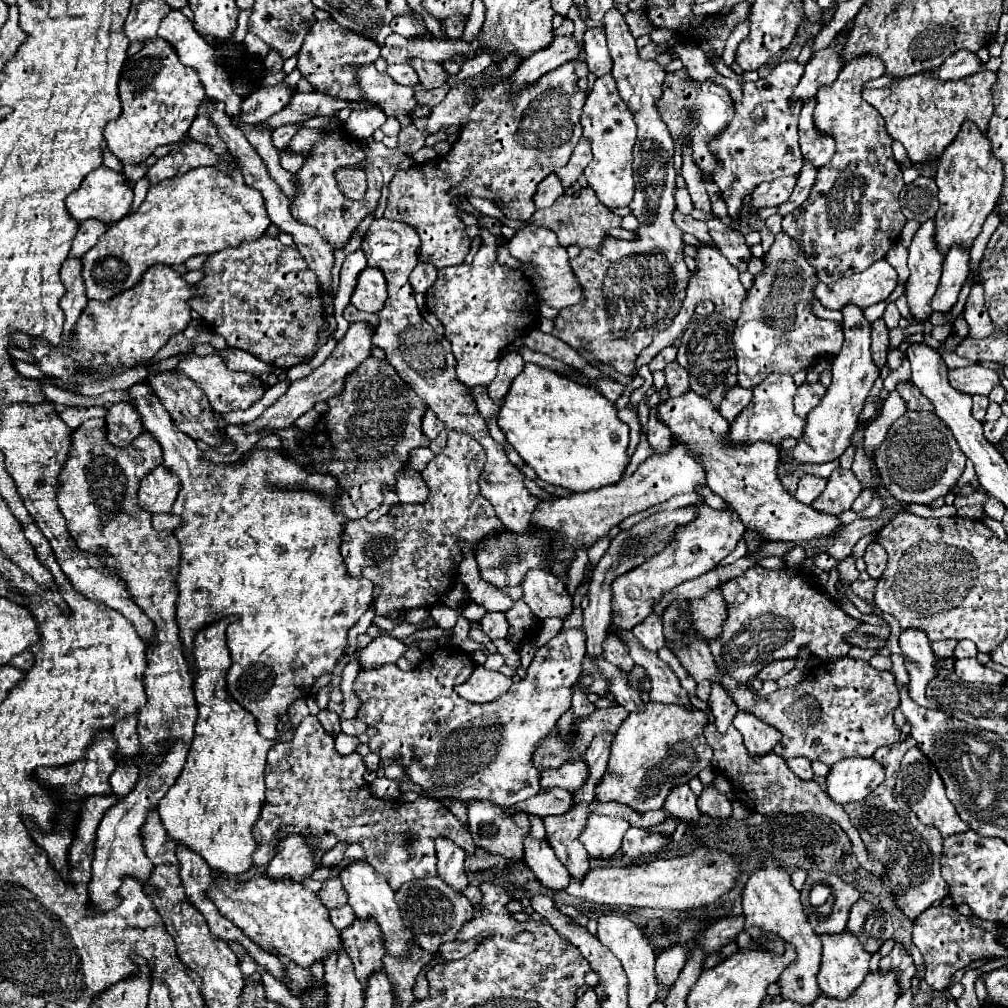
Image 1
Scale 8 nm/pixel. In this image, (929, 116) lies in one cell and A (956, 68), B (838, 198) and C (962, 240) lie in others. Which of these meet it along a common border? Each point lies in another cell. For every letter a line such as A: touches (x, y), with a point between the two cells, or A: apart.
A: touches (953, 79)
B: touches (876, 111)
C: touches (960, 131)

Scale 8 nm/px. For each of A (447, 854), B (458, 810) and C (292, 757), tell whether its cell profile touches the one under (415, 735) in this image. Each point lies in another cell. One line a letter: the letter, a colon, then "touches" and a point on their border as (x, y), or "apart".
A: apart
B: touches (456, 800)
C: touches (438, 802)

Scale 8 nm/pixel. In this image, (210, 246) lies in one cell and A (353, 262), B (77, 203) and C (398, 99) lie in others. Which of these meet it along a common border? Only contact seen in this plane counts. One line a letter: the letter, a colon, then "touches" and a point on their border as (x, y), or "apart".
A: apart
B: touches (118, 220)
C: apart

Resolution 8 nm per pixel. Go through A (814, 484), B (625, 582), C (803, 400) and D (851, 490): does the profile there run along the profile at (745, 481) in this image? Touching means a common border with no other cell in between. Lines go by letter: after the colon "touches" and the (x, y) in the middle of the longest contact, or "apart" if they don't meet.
A: touches (800, 501)
B: touches (738, 514)
C: apart
D: touches (823, 511)

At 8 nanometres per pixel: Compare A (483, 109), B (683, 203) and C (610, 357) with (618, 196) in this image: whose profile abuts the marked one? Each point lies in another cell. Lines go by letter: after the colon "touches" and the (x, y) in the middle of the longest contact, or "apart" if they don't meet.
A: touches (580, 117)
B: apart
C: touches (635, 136)

